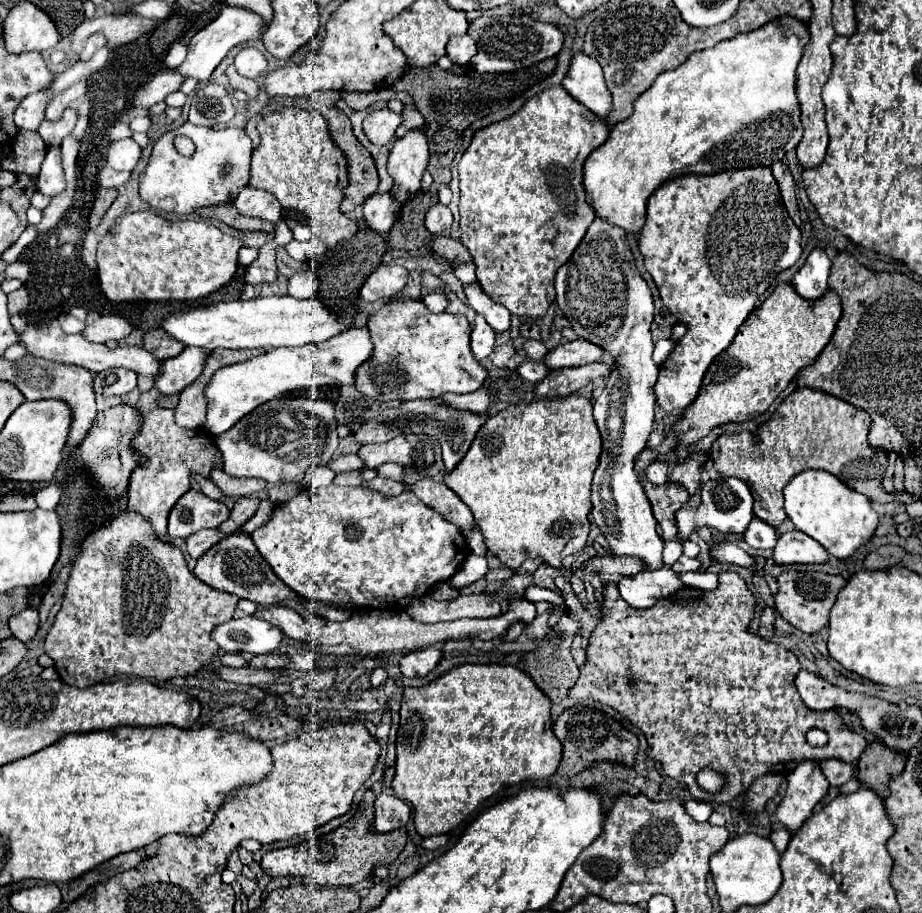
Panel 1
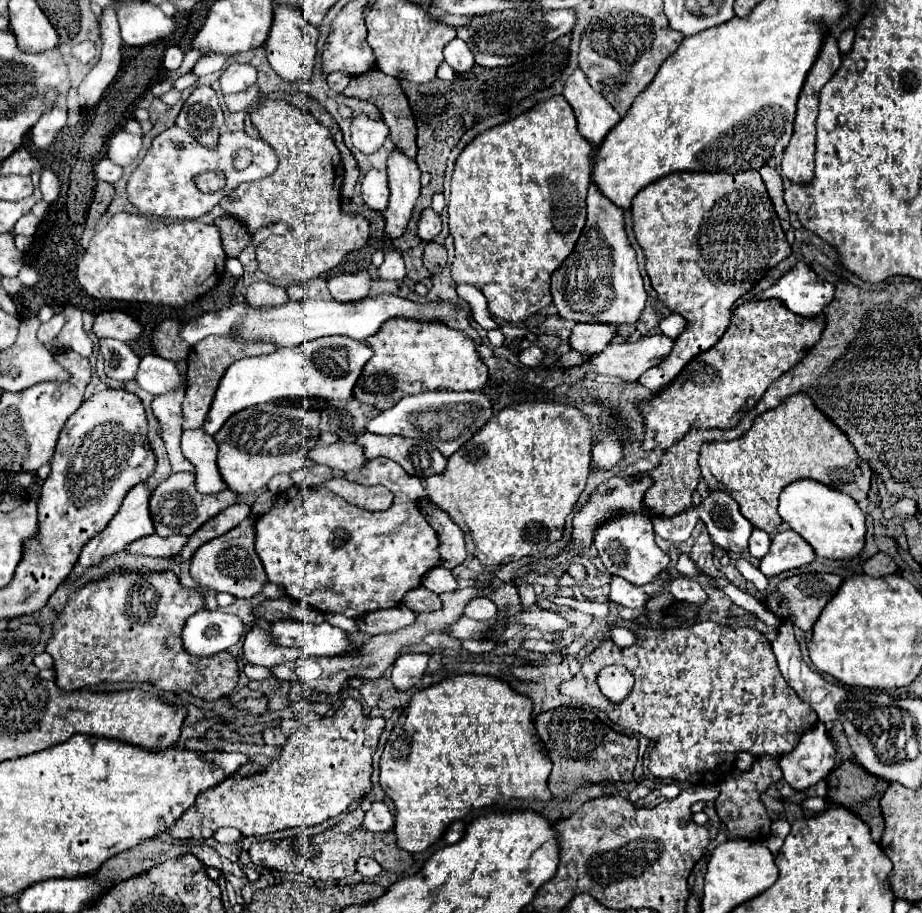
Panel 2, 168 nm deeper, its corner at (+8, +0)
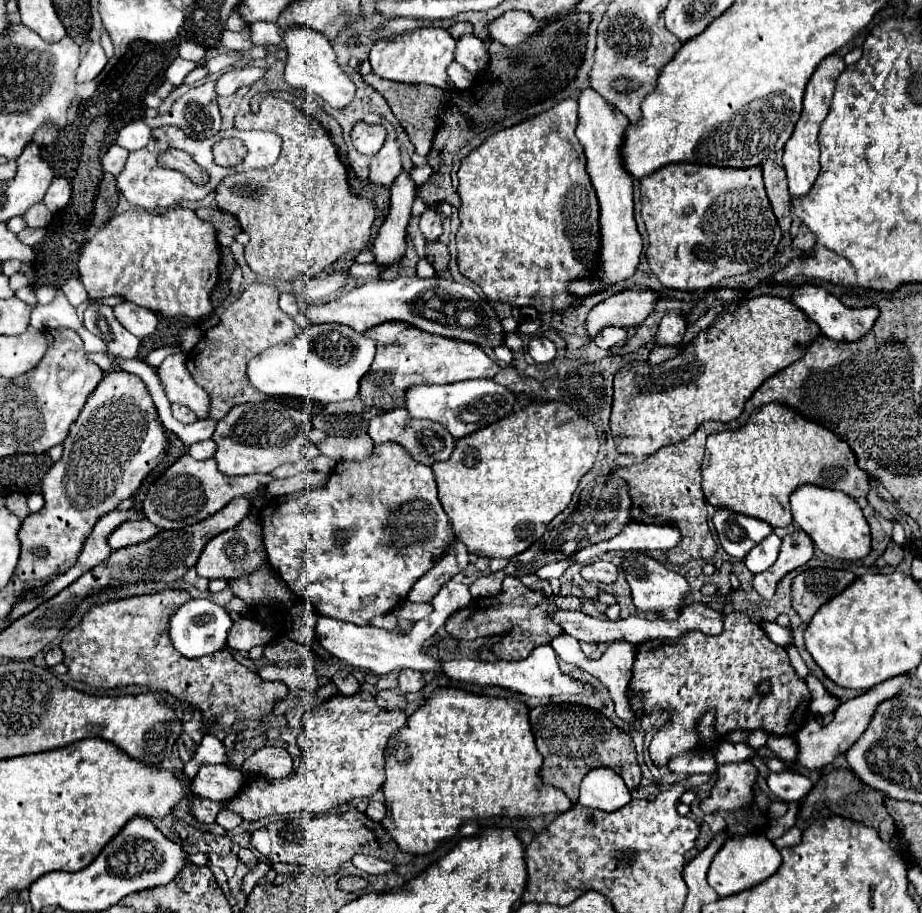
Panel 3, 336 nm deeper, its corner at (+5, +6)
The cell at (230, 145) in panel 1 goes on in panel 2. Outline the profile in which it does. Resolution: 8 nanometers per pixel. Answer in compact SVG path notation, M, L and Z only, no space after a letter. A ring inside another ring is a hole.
M171 126L153 140L145 158L131 172L127 180L127 198L135 208L139 208L143 214L149 216L171 218L171 220L195 220L207 214L213 206L217 206L219 200L227 196L235 186L269 176L271 172L275 172L277 164L279 162L275 150L261 138L249 138L245 132L223 132L219 136L217 148L211 150L207 146L201 146L193 136L189 136L187 130ZM239 148L249 148L253 154L253 164L249 164L249 168L245 170L233 168L233 154ZM207 170L221 170L227 178L225 188L221 188L215 194L201 194L193 184L193 176Z

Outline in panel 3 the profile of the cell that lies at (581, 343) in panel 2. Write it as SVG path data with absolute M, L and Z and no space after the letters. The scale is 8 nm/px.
M634 286L612 294L610 298L602 300L588 312L586 318L588 338L596 338L598 332L606 326L630 328L640 324L646 316L650 316L656 302L658 302L656 292L644 286Z

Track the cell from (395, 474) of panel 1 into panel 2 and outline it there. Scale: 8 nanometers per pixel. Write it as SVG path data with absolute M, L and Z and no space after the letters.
M375 458L361 470L345 474L349 482L357 484L383 484L393 492L393 504L385 512L367 512L329 492L327 488L301 488L293 486L283 492L275 506L265 512L255 524L255 548L263 562L269 582L283 586L285 592L325 614L343 614L349 618L365 616L373 610L393 608L401 602L405 592L421 584L425 572L439 562L439 540L419 510L419 500L425 498L421 478L407 474L401 466L387 458Z

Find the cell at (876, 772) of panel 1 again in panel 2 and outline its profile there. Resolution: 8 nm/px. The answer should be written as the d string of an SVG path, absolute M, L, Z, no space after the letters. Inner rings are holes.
M847 760L847 762L837 764L837 768L827 776L827 788L829 790L827 790L825 800L827 800L827 804L843 806L849 812L853 812L855 816L859 816L871 828L873 840L879 842L881 840L881 834L883 834L883 816L881 816L881 810L879 810L879 800L885 794L887 786L889 784L885 780L879 780L879 778L867 774L863 768L857 766L857 762ZM855 802L865 802L865 804L855 804Z

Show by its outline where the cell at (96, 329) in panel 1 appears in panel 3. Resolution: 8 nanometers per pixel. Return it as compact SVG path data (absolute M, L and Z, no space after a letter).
M122 302L122 304L114 306L114 316L128 332L132 332L138 338L154 334L156 326L158 326L156 314L134 302Z

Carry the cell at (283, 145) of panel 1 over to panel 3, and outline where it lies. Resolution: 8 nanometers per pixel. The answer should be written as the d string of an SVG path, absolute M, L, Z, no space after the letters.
M266 96L260 102L258 114L238 114L234 120L236 128L252 130L252 128L266 128L282 136L282 154L274 166L266 170L248 170L244 174L234 174L216 190L216 206L224 212L230 212L238 218L242 230L250 236L246 244L246 262L252 272L260 276L272 276L282 280L294 280L298 276L316 276L326 266L334 264L346 252L362 252L370 240L370 228L374 224L374 202L368 198L356 198L350 194L346 166L340 162L338 148L334 146L330 134L324 130L320 122L308 118L300 108L292 106L290 102Z

